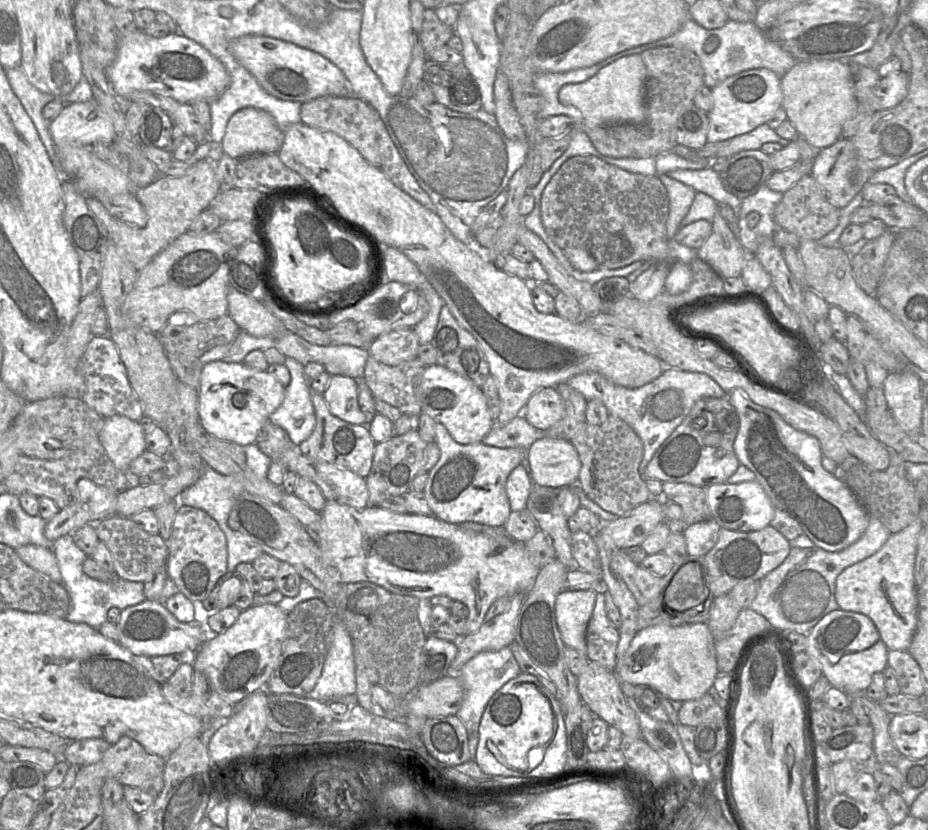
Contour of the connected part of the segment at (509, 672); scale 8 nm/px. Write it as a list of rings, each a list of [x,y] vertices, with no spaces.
[[[509,646],[498,651],[484,651],[470,659],[458,672],[464,685],[465,695],[462,706],[456,714],[464,723],[468,733],[469,750],[474,759],[474,753],[479,740],[479,725],[483,712],[492,696],[507,682],[522,673]]]

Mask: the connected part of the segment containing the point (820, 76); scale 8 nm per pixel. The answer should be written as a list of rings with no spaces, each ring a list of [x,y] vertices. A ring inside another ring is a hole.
[[[843,60],[798,61],[780,77],[782,107],[798,136],[816,149],[834,144],[844,124],[859,112],[855,96],[852,66]]]

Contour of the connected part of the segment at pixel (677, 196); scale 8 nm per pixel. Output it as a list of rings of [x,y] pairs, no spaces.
[[[660,175],[659,179],[663,182],[668,192],[669,215],[665,226],[666,237],[668,240],[672,240],[680,230],[680,223],[687,215],[697,191],[667,175]]]

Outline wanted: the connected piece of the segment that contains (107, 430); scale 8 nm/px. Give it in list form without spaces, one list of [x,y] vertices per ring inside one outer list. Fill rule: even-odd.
[[[114,415],[105,418],[103,426],[98,433],[98,438],[105,452],[115,467],[129,475],[130,485],[134,483],[134,477],[129,473],[131,462],[146,450],[145,431],[137,421],[133,421],[122,415]]]

